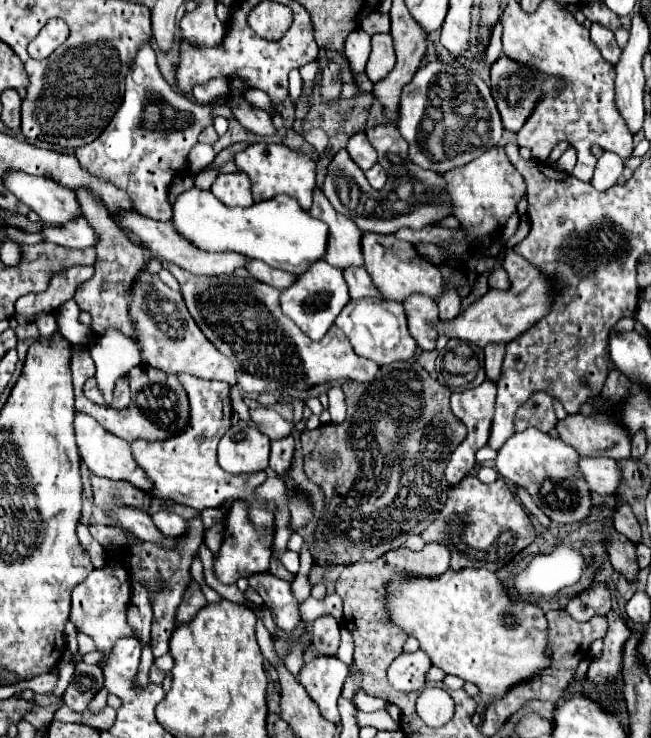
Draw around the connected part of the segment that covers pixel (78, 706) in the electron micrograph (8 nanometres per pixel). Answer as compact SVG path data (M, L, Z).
M78 663L76 671L68 683L68 689L64 691L62 699L64 703L74 709L76 713L84 713L92 697L104 687L104 677L102 669L98 665L88 665L88 663Z

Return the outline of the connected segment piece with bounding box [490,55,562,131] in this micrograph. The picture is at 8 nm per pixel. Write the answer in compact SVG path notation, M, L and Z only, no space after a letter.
M500 57L492 69L490 69L490 81L492 81L492 89L494 89L494 99L504 123L504 129L508 131L518 131L524 121L528 119L528 115L532 113L532 105L536 105L536 101L544 95L554 95L560 87L562 81L560 79L542 79L534 69L524 67L524 65L516 65L516 61L508 59L508 57Z

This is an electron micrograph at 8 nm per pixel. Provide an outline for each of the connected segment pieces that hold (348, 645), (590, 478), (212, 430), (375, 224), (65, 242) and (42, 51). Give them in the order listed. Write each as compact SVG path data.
M342 627L342 643L340 643L340 647L338 647L336 657L342 657L342 661L344 661L346 665L350 665L350 663L352 663L352 651L354 651L352 635L348 633L346 627Z
M580 457L578 469L596 495L614 495L620 483L620 469L610 457Z
M176 373L190 401L190 419L184 431L164 441L132 441L130 451L134 461L144 469L152 489L150 497L170 499L182 505L190 505L198 511L206 507L220 507L224 501L244 499L252 505L252 523L258 529L264 525L272 525L272 515L264 509L264 499L254 497L254 487L258 487L264 479L264 471L230 475L216 461L216 445L220 437L228 431L232 419L232 403L230 403L230 385L224 381L212 381L194 377L188 373Z
M386 121L368 129L368 137L372 147L378 151L378 163L382 163L388 171L388 185L384 185L382 191L372 189L364 177L364 171L356 169L356 163L348 157L346 149L340 149L332 157L324 177L324 195L338 213L350 217L360 227L360 231L374 233L396 233L400 227L420 229L450 215L450 201L442 175L428 173L408 161L408 143L400 137L392 123Z
M76 217L64 225L44 225L42 223L40 233L44 241L58 243L68 249L86 249L96 243L96 233L88 225L88 221L84 221L84 217Z
M50 19L38 37L28 45L28 53L32 59L46 59L56 47L60 47L68 37L68 25L60 19Z

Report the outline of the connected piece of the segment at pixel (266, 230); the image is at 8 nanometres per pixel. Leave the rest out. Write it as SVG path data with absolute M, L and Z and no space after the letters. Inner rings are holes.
M192 187L176 197L172 205L172 225L192 245L212 251L236 251L250 259L260 259L288 273L302 273L312 261L324 257L328 225L310 217L292 197L276 195L252 207L226 207L212 191Z

